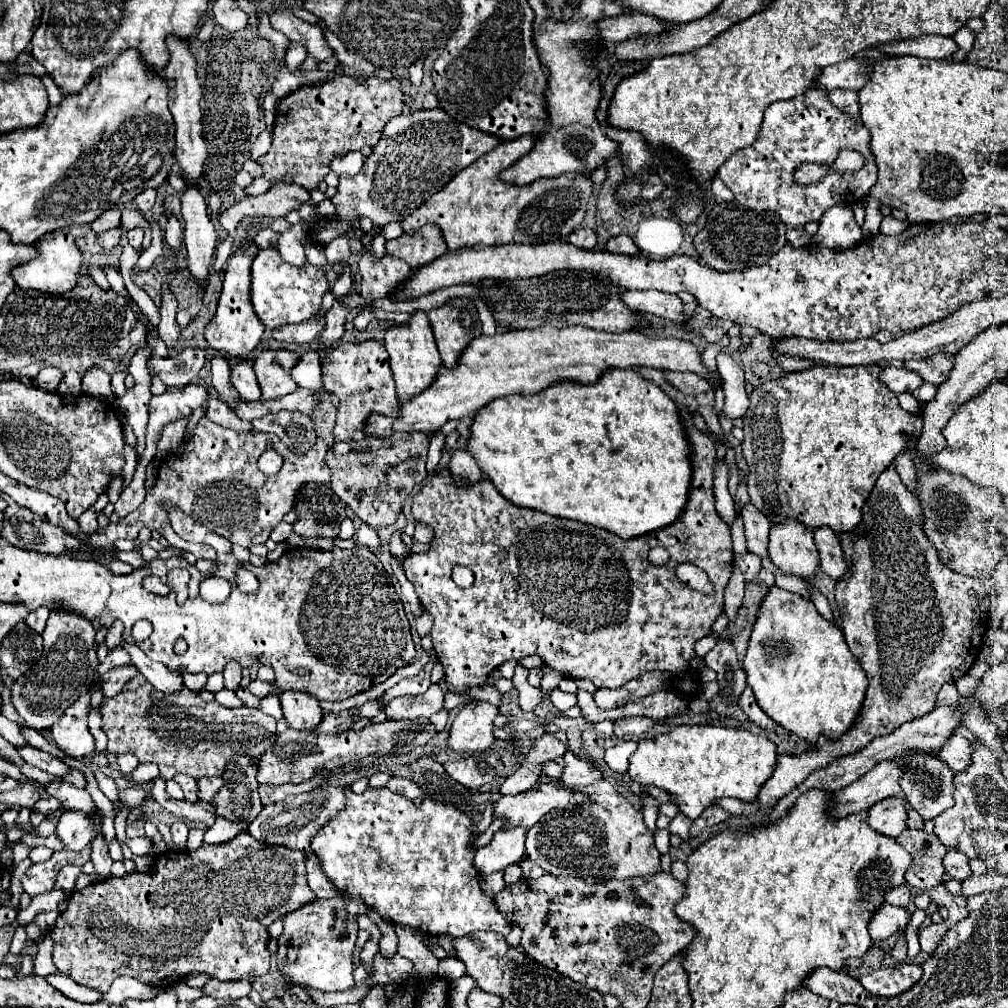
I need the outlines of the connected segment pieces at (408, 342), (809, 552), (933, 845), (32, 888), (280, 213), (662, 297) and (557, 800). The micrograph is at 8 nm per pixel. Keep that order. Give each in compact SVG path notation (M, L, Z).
M415 311L415 313L411 313L409 321L401 323L401 325L391 325L385 331L383 345L389 353L391 371L395 375L397 395L401 401L407 401L409 397L421 393L423 387L427 387L429 381L433 381L433 375L435 375L437 367L441 365L441 357L439 357L439 351L437 351L425 311Z
M789 517L771 527L769 557L785 573L813 577L819 567L819 553L813 543L813 531L801 521Z
M905 829L905 833L897 837L897 843L901 843L913 855L913 867L907 871L905 877L909 885L929 891L945 881L945 869L941 865L941 859L947 847L937 839L937 835Z
M85 847L83 851L66 851L62 850L53 853L53 857L49 861L43 863L35 863L27 869L27 873L23 875L21 883L23 889L35 897L41 893L47 893L55 887L57 875L61 868L67 864L82 866L89 861L89 847Z
M273 185L267 193L257 195L257 197L245 197L243 201L235 203L233 207L229 207L227 211L223 211L219 215L221 227L227 233L233 233L235 227L245 219L245 217L253 217L253 219L263 219L263 217L285 217L289 211L297 211L299 205L309 203L311 195L307 189L297 187L297 185Z
M621 291L621 301L631 311L653 313L673 323L687 321L687 315L683 313L683 303L677 295L669 295L661 291Z
M537 779L537 783L529 791L501 797L495 803L495 817L507 817L509 827L521 825L529 829L551 811L581 807L589 801L591 797L587 793L569 791L561 781L543 783L541 779Z

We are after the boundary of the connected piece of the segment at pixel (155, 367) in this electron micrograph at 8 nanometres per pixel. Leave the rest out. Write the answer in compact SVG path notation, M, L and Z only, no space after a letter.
M185 347L173 357L159 357L153 355L151 361L147 361L149 371L155 371L155 375L169 387L183 387L191 379L197 377L197 373L203 369L207 357L201 347Z

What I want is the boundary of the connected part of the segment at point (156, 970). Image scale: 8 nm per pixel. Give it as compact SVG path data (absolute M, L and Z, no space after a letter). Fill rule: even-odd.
M241 831L239 835L235 835L227 843L201 845L195 851L165 851L165 853L155 857L151 873L137 873L135 871L135 873L127 873L123 877L109 877L101 883L87 885L83 891L71 893L67 909L59 915L55 927L51 929L53 939L55 939L53 963L55 963L59 973L69 975L75 983L89 987L89 989L97 989L97 991L109 991L113 979L121 977L121 975L135 977L141 983L147 983L147 985L153 985L153 987L159 987L159 989L173 987L177 981L187 977L191 971L207 973L209 977L215 977L219 981L239 981L239 979L249 979L249 975L261 977L269 971L269 963L271 963L271 953L267 949L267 943L271 939L269 931L267 931L269 925L275 919L287 915L289 911L295 911L297 907L301 907L301 905L305 905L313 899L315 899L315 895L313 895L313 891L309 891L309 885L305 883L305 855L301 851L291 851L287 847L261 843L261 841L253 839L247 831Z

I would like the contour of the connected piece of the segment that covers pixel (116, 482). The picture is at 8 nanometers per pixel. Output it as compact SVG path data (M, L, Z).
M113 475L113 478L107 488L108 498L112 504L115 504L120 498L120 495L123 491L123 483L124 480L121 475Z

